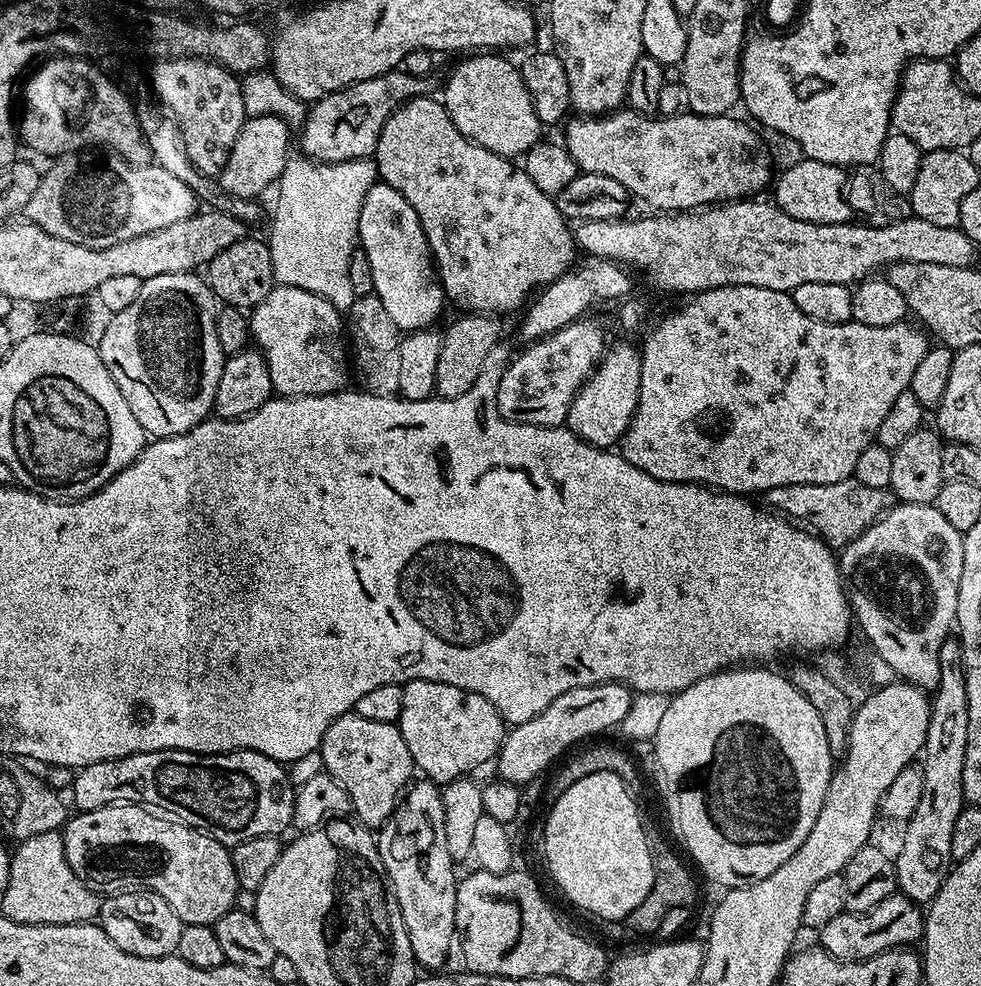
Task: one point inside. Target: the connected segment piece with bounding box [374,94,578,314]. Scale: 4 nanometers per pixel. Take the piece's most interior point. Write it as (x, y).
(494, 236)

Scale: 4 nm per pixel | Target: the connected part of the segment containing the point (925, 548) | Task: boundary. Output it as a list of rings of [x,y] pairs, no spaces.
[[[897,503],[858,538],[844,545],[838,556],[843,583],[855,623],[864,631],[875,655],[890,666],[893,677],[921,690],[935,690],[940,677],[940,647],[956,623],[958,582],[962,578],[964,537],[931,504]]]

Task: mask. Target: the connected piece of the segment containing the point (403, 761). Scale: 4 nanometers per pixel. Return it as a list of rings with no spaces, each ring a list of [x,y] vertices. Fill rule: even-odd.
[[[355,710],[339,716],[328,727],[319,752],[324,759],[324,771],[348,791],[352,812],[365,826],[380,826],[390,819],[402,793],[414,780],[412,755],[399,727],[386,722],[370,722],[370,718],[362,718]]]

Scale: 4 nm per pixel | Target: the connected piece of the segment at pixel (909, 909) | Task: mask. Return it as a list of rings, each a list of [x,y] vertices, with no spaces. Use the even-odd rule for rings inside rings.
[[[897,894],[878,902],[869,912],[843,912],[824,928],[819,929],[819,947],[828,951],[839,960],[864,960],[867,956],[877,956],[880,952],[889,952],[892,948],[912,946],[923,937],[924,917],[921,905],[909,896]]]

